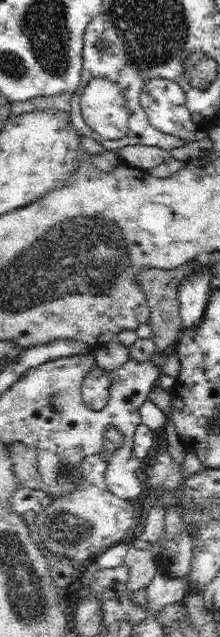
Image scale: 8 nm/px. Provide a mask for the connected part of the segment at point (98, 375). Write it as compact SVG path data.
M94 366L86 376L81 386L81 395L85 405L92 410L102 410L108 404L111 380L107 371Z

